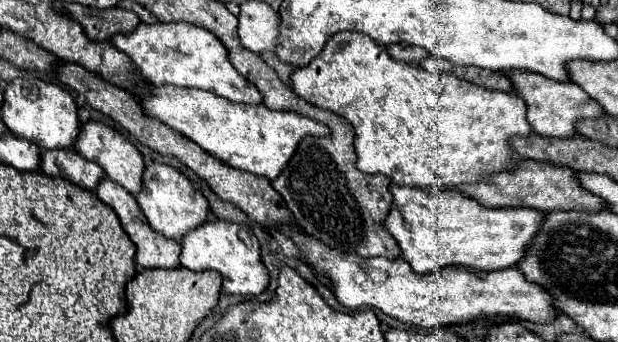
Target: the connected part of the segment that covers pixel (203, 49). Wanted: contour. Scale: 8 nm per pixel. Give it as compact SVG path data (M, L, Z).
M141 23L131 33L117 33L111 37L111 43L123 51L135 65L137 73L157 85L177 85L177 87L197 87L211 91L219 97L237 103L259 105L261 93L253 83L243 79L237 69L229 63L227 51L221 41L207 29L191 23Z

